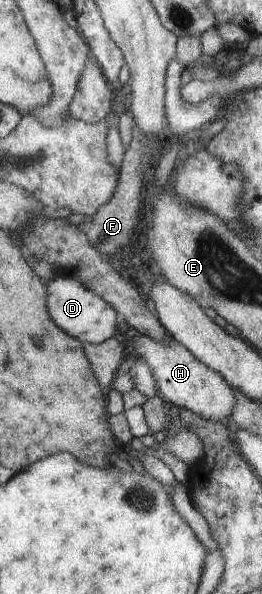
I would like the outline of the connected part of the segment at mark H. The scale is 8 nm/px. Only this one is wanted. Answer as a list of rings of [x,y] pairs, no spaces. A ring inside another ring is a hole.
[[[138,332],[134,346],[134,359],[140,359],[151,367],[158,392],[165,401],[180,408],[186,408],[205,420],[222,422],[230,417],[236,405],[233,389],[213,369],[200,363],[190,351],[174,338],[169,337],[161,343]]]

